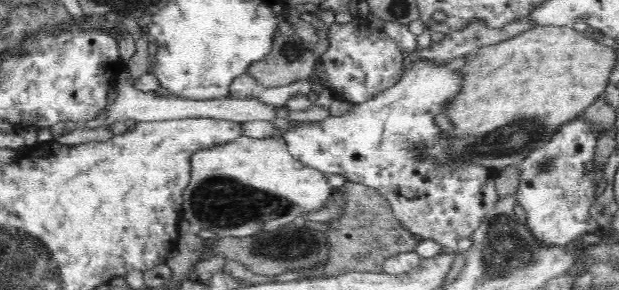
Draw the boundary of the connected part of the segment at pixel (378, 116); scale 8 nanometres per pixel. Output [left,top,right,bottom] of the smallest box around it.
[281,59,499,252]

